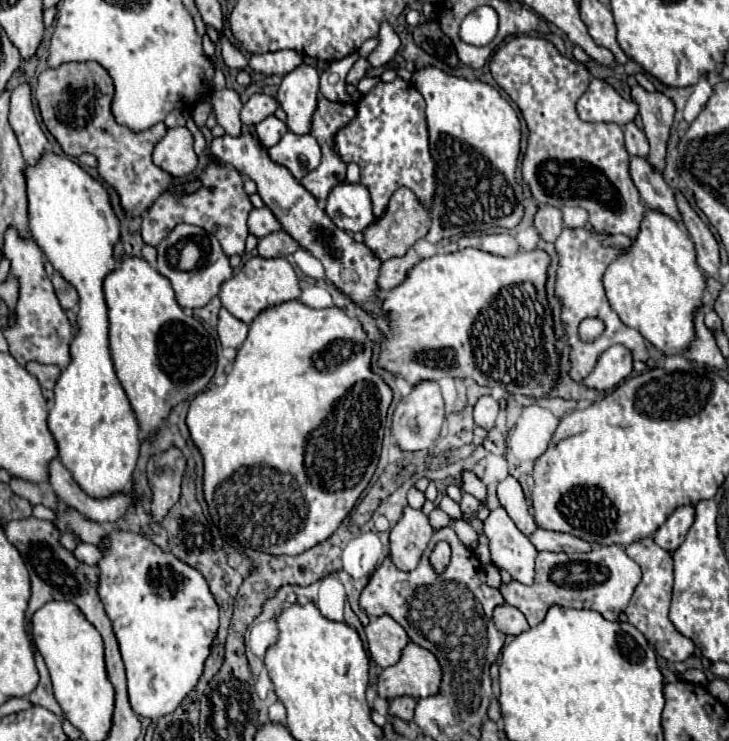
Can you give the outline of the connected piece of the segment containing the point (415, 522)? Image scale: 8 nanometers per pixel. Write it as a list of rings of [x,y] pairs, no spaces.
[[[404,507],[400,521],[390,531],[390,559],[400,571],[416,569],[434,529],[420,509]]]

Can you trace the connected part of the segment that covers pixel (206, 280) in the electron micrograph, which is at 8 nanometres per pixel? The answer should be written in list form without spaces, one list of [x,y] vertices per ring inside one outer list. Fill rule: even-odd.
[[[178,223],[178,225],[162,239],[162,243],[160,243],[156,249],[158,249],[158,265],[156,265],[156,269],[172,281],[174,295],[176,295],[176,301],[178,301],[180,307],[190,307],[190,309],[204,307],[214,295],[218,295],[220,283],[224,283],[228,277],[232,277],[232,267],[230,267],[230,263],[228,263],[228,257],[224,257],[222,249],[220,249],[220,243],[216,241],[216,237],[204,233],[204,229],[200,229],[200,227],[196,227],[196,225]],[[188,241],[194,241],[194,243],[202,249],[202,259],[200,259],[200,263],[198,263],[192,271],[182,271],[182,269],[174,267],[174,265],[166,259],[166,251],[172,249],[172,247],[180,249],[180,247],[182,247],[184,243],[188,243]]]

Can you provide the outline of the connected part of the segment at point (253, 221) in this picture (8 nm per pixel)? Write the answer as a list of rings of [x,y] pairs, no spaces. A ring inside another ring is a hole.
[[[254,207],[250,211],[250,215],[248,215],[248,227],[260,239],[260,237],[280,229],[280,223],[278,223],[278,219],[274,217],[274,213],[268,207],[262,207],[262,209]]]

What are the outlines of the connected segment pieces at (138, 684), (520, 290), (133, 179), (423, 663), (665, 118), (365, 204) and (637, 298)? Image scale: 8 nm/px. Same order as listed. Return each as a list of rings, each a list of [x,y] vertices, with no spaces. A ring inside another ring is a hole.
[[[112,531],[102,541],[104,557],[100,561],[100,599],[108,617],[114,623],[114,633],[120,643],[120,653],[126,667],[128,677],[128,699],[130,707],[136,715],[158,719],[172,713],[182,699],[194,689],[198,683],[204,661],[210,655],[210,645],[218,631],[218,605],[208,589],[204,577],[184,565],[172,553],[162,551],[150,539],[138,533]]]
[[[462,249],[418,261],[408,271],[406,279],[388,291],[380,305],[386,313],[390,333],[384,335],[378,367],[412,385],[424,379],[470,377],[478,385],[498,385],[514,395],[544,397],[556,385],[558,377],[552,313],[548,309],[544,287],[548,265],[550,257],[540,249],[512,257],[496,257],[480,249]]]
[[[84,61],[84,63],[64,63],[64,65],[60,65],[60,67],[56,67],[56,69],[46,69],[46,71],[42,71],[40,73],[40,77],[38,77],[38,89],[36,89],[36,101],[38,101],[38,107],[40,107],[40,113],[42,113],[42,121],[44,121],[44,125],[48,127],[48,131],[54,135],[54,139],[60,143],[60,147],[64,149],[64,153],[66,155],[70,155],[70,157],[80,157],[82,153],[92,153],[94,157],[96,157],[96,161],[98,161],[98,173],[100,173],[100,177],[108,183],[108,185],[112,185],[114,189],[116,189],[116,193],[118,193],[118,197],[120,197],[120,207],[124,209],[124,213],[128,215],[128,217],[138,217],[138,215],[142,215],[142,213],[146,213],[148,211],[148,207],[162,195],[162,193],[166,193],[166,191],[172,191],[172,193],[176,193],[176,195],[188,195],[188,193],[194,193],[194,191],[198,191],[200,187],[202,187],[202,181],[200,179],[192,179],[192,181],[186,181],[186,183],[174,183],[174,177],[170,175],[170,173],[166,173],[166,171],[162,171],[160,167],[156,167],[154,163],[152,163],[152,149],[154,149],[154,145],[164,137],[166,134],[167,128],[164,122],[156,123],[154,127],[150,127],[150,129],[146,129],[146,131],[132,131],[132,129],[128,129],[128,127],[124,127],[124,125],[120,125],[120,123],[116,123],[116,119],[114,119],[114,115],[112,115],[112,111],[110,111],[110,105],[112,105],[112,97],[114,97],[114,85],[112,85],[112,77],[108,75],[108,71],[100,65],[100,63],[94,63],[94,61]]]
[[[408,643],[402,649],[402,657],[396,665],[382,669],[378,677],[378,695],[394,699],[410,695],[414,699],[430,697],[440,689],[440,665],[436,657],[416,643]]]
[[[636,85],[632,89],[632,99],[640,107],[644,133],[650,141],[648,161],[658,171],[662,171],[664,169],[664,155],[666,155],[666,141],[670,135],[672,119],[674,119],[674,103],[664,93],[660,93],[660,91],[650,93],[640,85]]]
[[[338,183],[326,199],[326,215],[344,231],[364,231],[372,221],[370,191],[362,183]]]
[[[648,211],[640,235],[604,273],[604,291],[620,321],[654,343],[666,357],[684,355],[694,341],[694,315],[704,305],[706,277],[696,263],[694,243],[686,229],[662,213]]]

